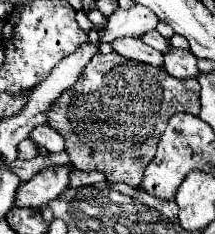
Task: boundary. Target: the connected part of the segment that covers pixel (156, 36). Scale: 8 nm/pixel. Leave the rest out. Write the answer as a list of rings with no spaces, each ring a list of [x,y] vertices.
[[[158,31],[144,33],[140,39],[142,39],[146,45],[150,45],[150,47],[154,47],[154,49],[158,49],[158,51],[166,51],[166,49],[168,49],[168,45],[170,45],[170,41],[168,41],[168,39],[164,39]]]

